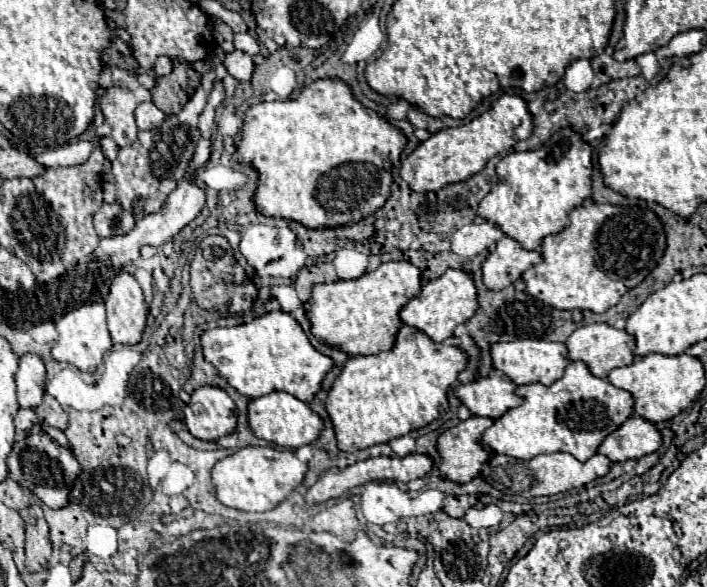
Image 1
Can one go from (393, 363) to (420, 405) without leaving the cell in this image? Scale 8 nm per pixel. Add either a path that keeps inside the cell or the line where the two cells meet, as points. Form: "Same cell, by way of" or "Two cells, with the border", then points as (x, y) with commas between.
Same cell, by way of (407, 386)

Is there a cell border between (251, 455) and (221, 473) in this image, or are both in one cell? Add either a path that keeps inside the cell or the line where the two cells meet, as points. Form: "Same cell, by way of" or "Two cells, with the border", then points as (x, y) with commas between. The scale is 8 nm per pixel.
Same cell, by way of (236, 463)

